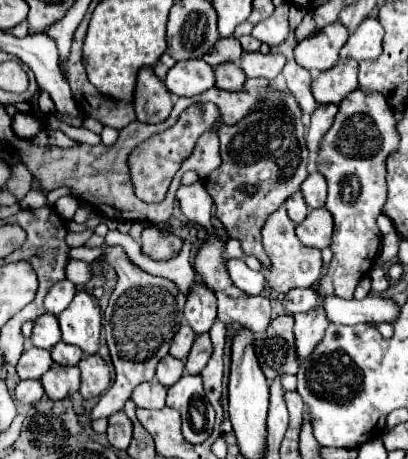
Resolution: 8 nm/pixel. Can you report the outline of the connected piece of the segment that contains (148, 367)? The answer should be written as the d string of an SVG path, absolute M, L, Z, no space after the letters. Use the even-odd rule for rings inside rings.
M103 244L101 250L103 250L103 260L115 268L117 278L119 278L103 314L105 340L107 340L111 360L115 366L115 382L93 408L91 420L109 418L113 412L123 410L125 402L131 398L133 388L141 382L153 380L159 360L167 356L171 338L183 324L183 306L187 300L185 294L181 294L179 288L171 280L151 276L143 272L139 266L135 266L127 258L121 246ZM135 358L141 358L141 360L135 360Z

